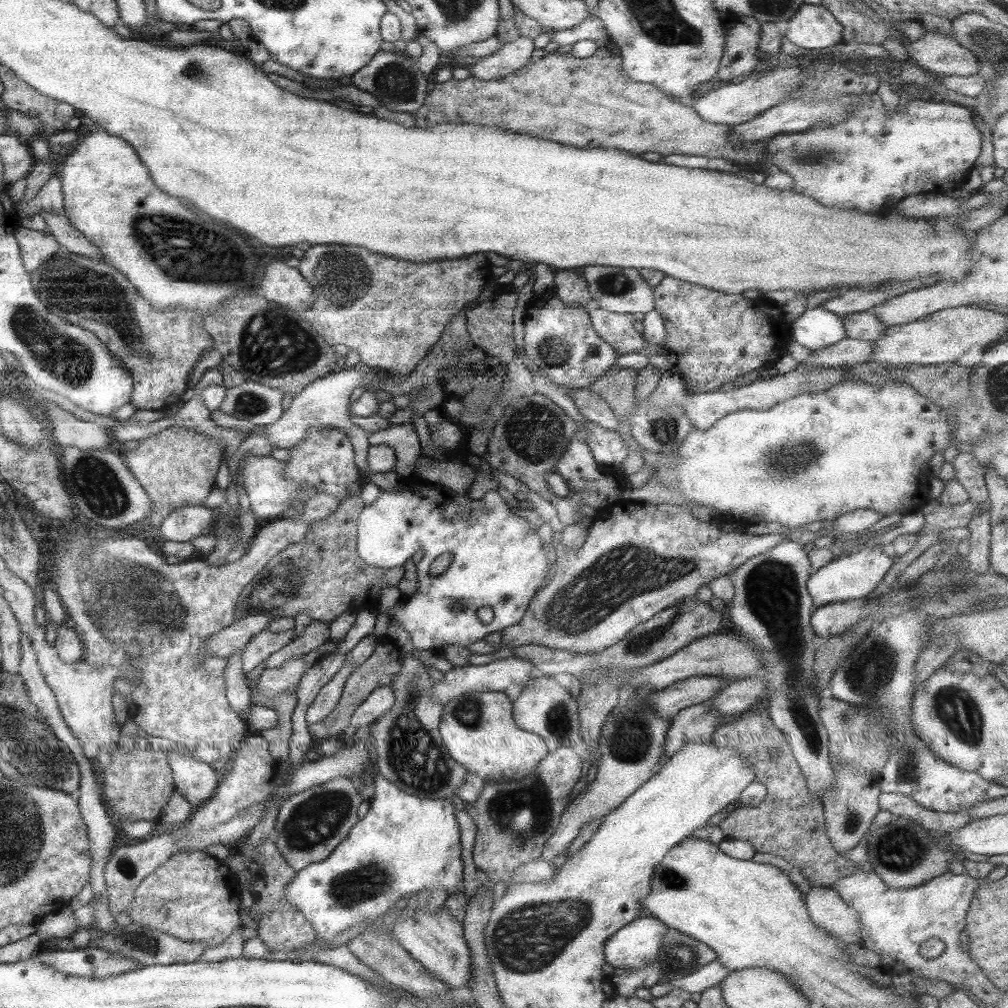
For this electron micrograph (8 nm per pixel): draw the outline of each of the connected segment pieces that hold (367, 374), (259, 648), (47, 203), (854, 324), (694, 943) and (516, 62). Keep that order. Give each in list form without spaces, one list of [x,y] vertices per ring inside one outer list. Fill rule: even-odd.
[[[360,361],[355,366],[320,377],[293,397],[290,407],[282,413],[279,420],[263,428],[265,432],[262,436],[268,439],[273,448],[290,449],[298,444],[312,427],[314,429],[322,429],[322,427],[339,429],[347,434],[353,444],[355,463],[361,471],[364,471],[367,467],[367,452],[371,444],[368,440],[369,434],[350,421],[350,394],[356,388],[377,388],[383,379],[382,376],[384,372],[380,372],[380,369],[369,367]]]
[[[268,630],[260,632],[256,637],[253,637],[242,654],[242,671],[244,675],[249,674],[259,664],[266,661],[274,652],[278,652],[280,648],[290,644],[295,637],[296,630],[286,631],[284,633],[272,633]]]
[[[53,176],[42,186],[38,194],[26,203],[19,202],[16,207],[18,218],[33,217],[42,212],[56,212],[64,214],[63,194],[60,178]]]
[[[872,311],[855,312],[843,320],[846,336],[856,340],[876,342],[886,332],[887,326]]]
[[[669,928],[664,935],[657,961],[661,964],[665,982],[688,976],[716,958],[716,952],[706,944],[700,944],[699,940],[678,934],[677,930]]]
[[[519,36],[516,40],[505,43],[496,54],[487,56],[470,67],[471,74],[480,80],[498,80],[524,68],[532,60],[534,49],[531,38]]]

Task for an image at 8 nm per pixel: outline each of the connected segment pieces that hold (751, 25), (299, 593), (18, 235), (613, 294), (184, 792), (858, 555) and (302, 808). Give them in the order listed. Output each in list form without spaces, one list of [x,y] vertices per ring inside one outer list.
[[[751,16],[740,17],[739,21],[735,23],[735,26],[727,32],[724,52],[715,76],[722,82],[732,83],[750,76],[756,68],[761,68],[762,66],[757,55],[761,32],[762,25],[756,18]]]
[[[358,495],[342,500],[330,516],[313,522],[300,542],[289,545],[278,555],[272,556],[268,564],[260,569],[252,582],[240,593],[235,616],[241,619],[276,611],[280,617],[294,618],[300,613],[306,613],[314,621],[330,624],[348,610],[377,610],[380,590],[387,585],[397,586],[403,579],[405,568],[397,566],[391,569],[374,569],[361,561],[357,555],[357,520],[364,507],[364,501]]]
[[[18,225],[14,237],[20,246],[23,265],[28,274],[35,272],[41,264],[52,258],[59,250],[61,245],[54,240],[52,234],[47,235],[43,231],[28,229]]]
[[[586,265],[582,270],[582,279],[586,281],[595,307],[616,314],[635,315],[637,317],[655,309],[653,289],[635,268],[621,269],[610,266]]]
[[[180,751],[167,752],[175,789],[194,809],[208,802],[215,794],[221,774],[214,767],[195,760]]]
[[[875,542],[867,544],[848,556],[836,557],[832,562],[811,573],[807,580],[807,591],[813,600],[813,608],[820,608],[830,603],[843,603],[864,599],[880,584],[889,568],[892,568],[893,557],[888,556]]]
[[[336,777],[281,802],[273,838],[284,860],[296,871],[326,860],[359,821],[356,814],[364,799],[352,779]]]

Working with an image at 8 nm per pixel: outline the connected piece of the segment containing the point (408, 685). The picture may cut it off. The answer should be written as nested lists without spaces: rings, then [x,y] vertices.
[[[400,653],[402,670],[392,681],[394,706],[380,715],[369,728],[373,738],[375,765],[379,776],[396,784],[402,792],[427,799],[450,799],[468,771],[449,756],[443,745],[439,724],[443,706],[430,696],[434,687],[426,668],[412,654]]]

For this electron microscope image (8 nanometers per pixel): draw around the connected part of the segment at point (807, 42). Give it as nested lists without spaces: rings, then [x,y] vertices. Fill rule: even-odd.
[[[804,3],[790,18],[785,35],[798,48],[820,51],[843,41],[843,26],[824,6]]]

